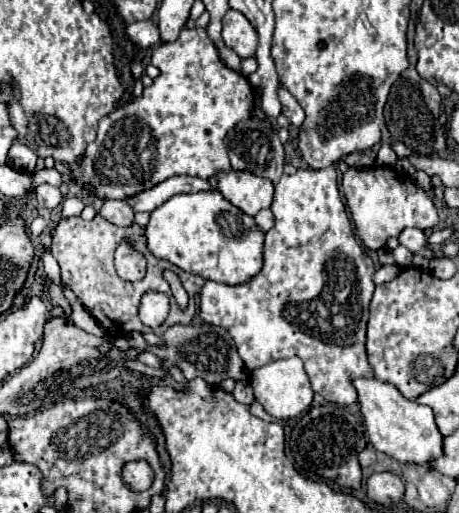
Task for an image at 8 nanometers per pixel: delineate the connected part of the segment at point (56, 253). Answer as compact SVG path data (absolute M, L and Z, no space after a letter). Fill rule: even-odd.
M95 215L91 221L83 221L81 217L67 217L67 219L61 219L59 225L55 227L55 233L53 233L53 245L51 245L51 251L53 251L53 257L57 259L59 267L61 267L61 279L65 285L69 285L79 303L99 321L101 327L105 327L105 331L109 335L129 335L131 331L153 331L149 327L145 327L137 313L139 313L139 299L145 291L149 289L155 289L155 291L163 291L169 295L171 299L171 311L169 311L169 317L165 319L165 323L161 327L157 327L155 331L161 335L165 333L165 329L169 329L171 325L189 325L191 319L195 317L195 295L201 291L201 287L205 285L205 279L199 277L199 275L191 275L191 273L185 273L181 271L179 267L175 267L173 263L165 261L165 259L159 259L155 257L149 247L147 247L147 237L145 237L145 227L133 223L129 227L117 227L113 223L109 223L107 219L103 219L101 215ZM123 237L129 237L133 239L133 245L147 257L147 275L145 279L137 281L137 283L129 283L129 281L123 281L117 273L115 273L115 265L113 265L113 253L115 253L115 247L117 243L121 243ZM163 269L171 269L175 271L179 277L181 277L181 283L185 287L185 291L189 293L189 305L187 309L181 309L177 305L177 301L173 299L171 295L171 289L169 289L169 283L163 279Z

